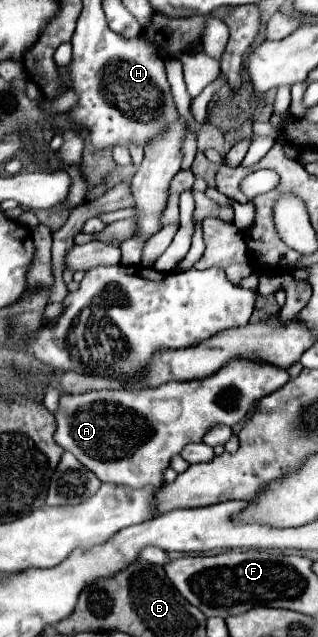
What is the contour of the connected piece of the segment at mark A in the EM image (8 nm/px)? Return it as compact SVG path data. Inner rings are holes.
M234 359L224 365L212 377L200 381L178 383L170 381L156 389L146 391L88 391L82 395L62 395L60 407L56 411L58 429L54 433L54 441L70 451L84 467L94 471L102 483L126 485L126 487L160 487L164 483L164 469L170 467L170 459L182 451L188 443L200 443L206 431L214 425L234 427L238 421L246 417L256 399L266 397L286 385L288 371L278 369L266 363L254 363L244 359Z

